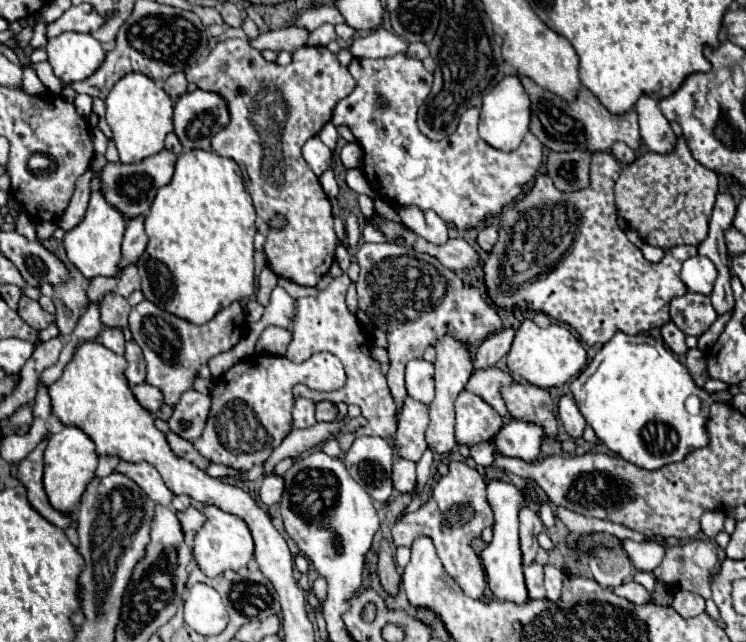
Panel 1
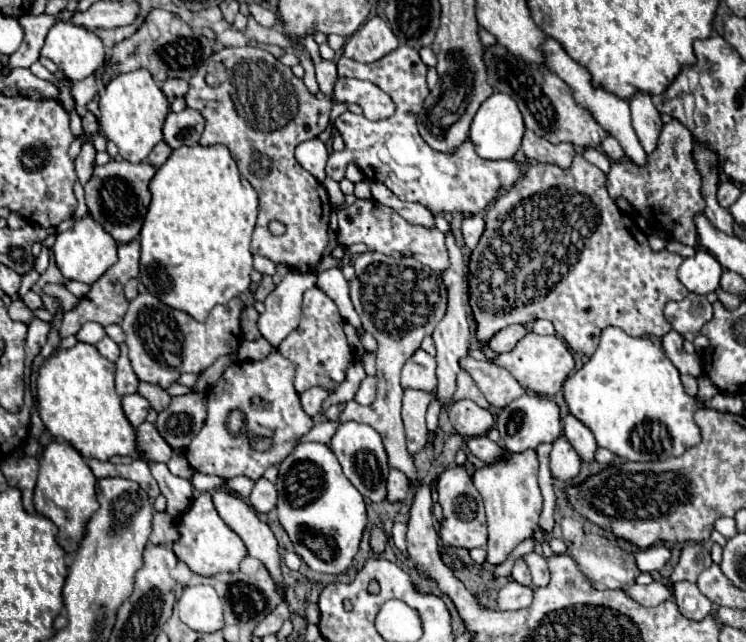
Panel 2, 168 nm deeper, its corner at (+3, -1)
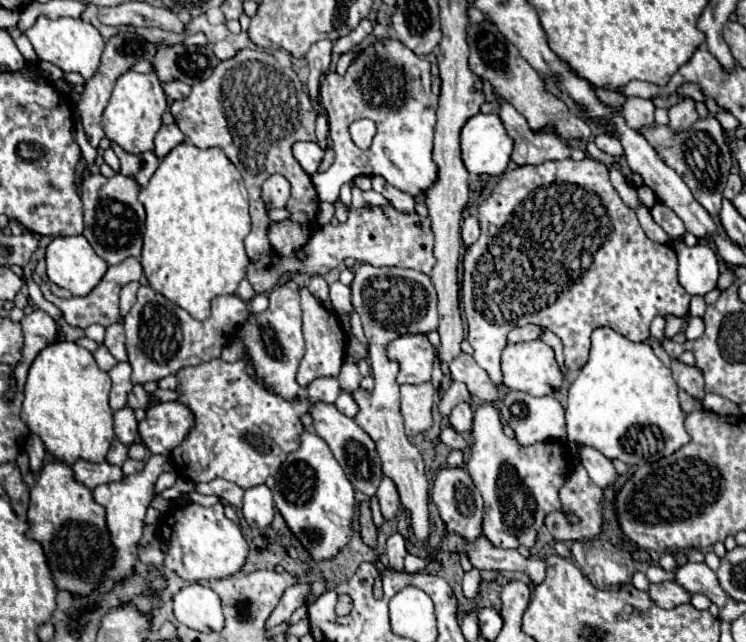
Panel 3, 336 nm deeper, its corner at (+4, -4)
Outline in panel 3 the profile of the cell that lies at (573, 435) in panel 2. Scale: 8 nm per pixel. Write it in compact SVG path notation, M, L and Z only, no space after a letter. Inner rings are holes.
M579 444L579 456L581 456L581 464L585 466L589 478L591 478L597 486L605 488L607 484L611 484L611 482L617 478L617 472L615 472L611 460L605 458L599 450L595 450L595 448L591 448L591 446Z

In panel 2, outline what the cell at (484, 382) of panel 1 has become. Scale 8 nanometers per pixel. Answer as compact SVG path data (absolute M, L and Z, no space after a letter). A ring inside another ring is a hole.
M466 371L458 373L458 389L456 389L452 401L460 401L460 399L470 399L470 401L474 401L476 405L480 405L484 409L490 407L488 401L486 401L486 397L480 393L480 389L474 383L474 379Z

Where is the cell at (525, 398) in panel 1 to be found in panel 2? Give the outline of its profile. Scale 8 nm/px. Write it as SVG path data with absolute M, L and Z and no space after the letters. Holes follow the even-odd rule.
M462 357L460 367L470 373L470 377L476 381L478 389L484 393L488 403L494 407L504 407L510 401L514 401L516 397L526 393L520 387L520 383L506 369L500 369L494 363L476 361L472 357Z

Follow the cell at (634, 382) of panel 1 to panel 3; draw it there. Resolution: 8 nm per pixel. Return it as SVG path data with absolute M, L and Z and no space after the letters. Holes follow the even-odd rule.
M611 328L591 334L591 356L567 394L567 438L575 444L591 444L607 458L619 458L629 466L655 462L685 446L691 436L683 422L677 382L671 370L645 342L631 342Z

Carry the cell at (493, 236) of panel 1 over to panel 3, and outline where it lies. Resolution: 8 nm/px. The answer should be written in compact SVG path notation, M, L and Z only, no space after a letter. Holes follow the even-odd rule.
M467 216L461 226L461 236L465 246L471 246L479 238L479 220L475 216Z

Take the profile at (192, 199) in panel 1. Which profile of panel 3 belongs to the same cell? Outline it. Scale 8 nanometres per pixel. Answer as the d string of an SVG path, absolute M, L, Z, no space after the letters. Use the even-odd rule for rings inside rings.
M183 142L163 158L149 184L139 192L139 202L146 212L141 266L149 286L187 310L193 318L205 320L211 314L211 300L215 296L235 294L239 282L247 276L249 260L243 240L251 232L251 218L249 196L239 170L221 148L201 150L191 142Z

